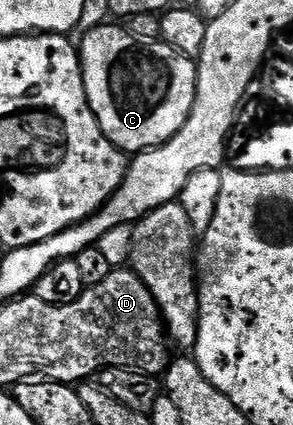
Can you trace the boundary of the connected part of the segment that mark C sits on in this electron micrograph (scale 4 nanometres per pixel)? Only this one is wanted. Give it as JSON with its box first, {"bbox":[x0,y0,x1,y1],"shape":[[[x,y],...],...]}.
{"bbox":[79,26,197,151],"shape":[[[124,26],[93,27],[79,39],[87,101],[105,136],[121,151],[162,147],[187,121],[195,101],[197,65],[163,42],[135,41]]]}

